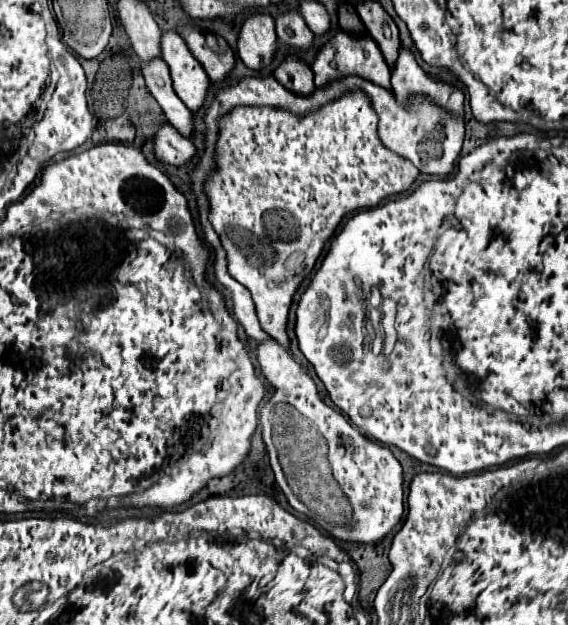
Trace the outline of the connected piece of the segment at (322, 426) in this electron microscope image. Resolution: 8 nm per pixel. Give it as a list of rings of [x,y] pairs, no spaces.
[[[275,338],[259,340],[255,358],[261,374],[267,378],[273,394],[259,407],[259,421],[275,480],[283,490],[287,502],[297,512],[305,514],[329,536],[343,542],[379,544],[403,518],[403,468],[389,448],[369,440],[353,428],[341,412],[325,406],[317,394],[313,378],[301,368],[293,354],[283,348]]]

